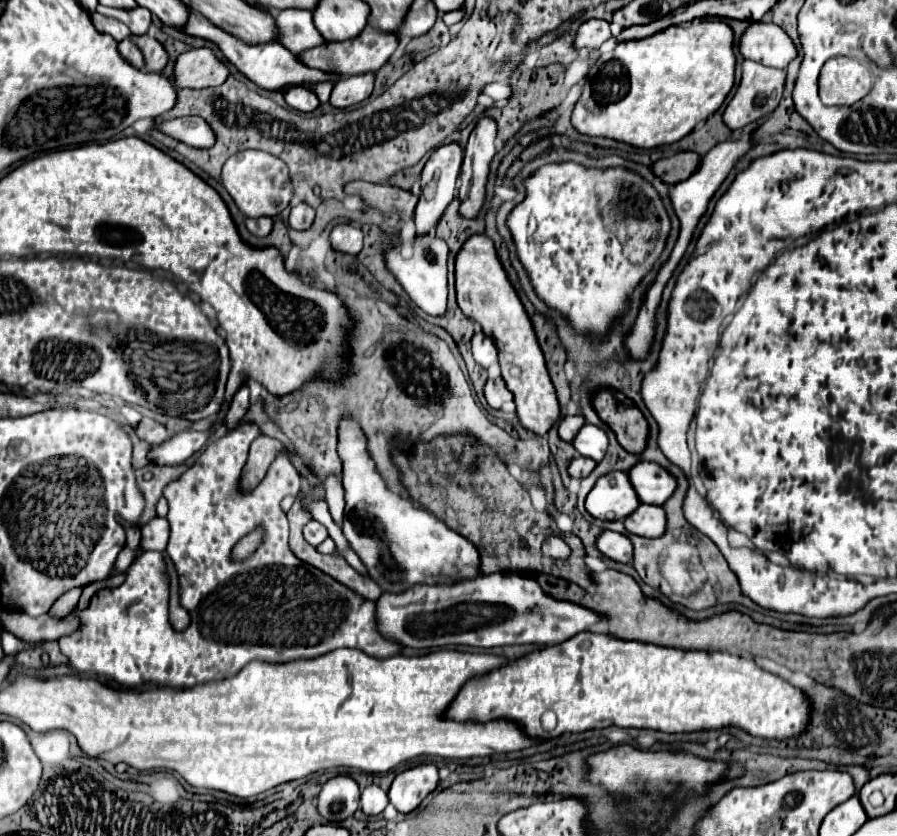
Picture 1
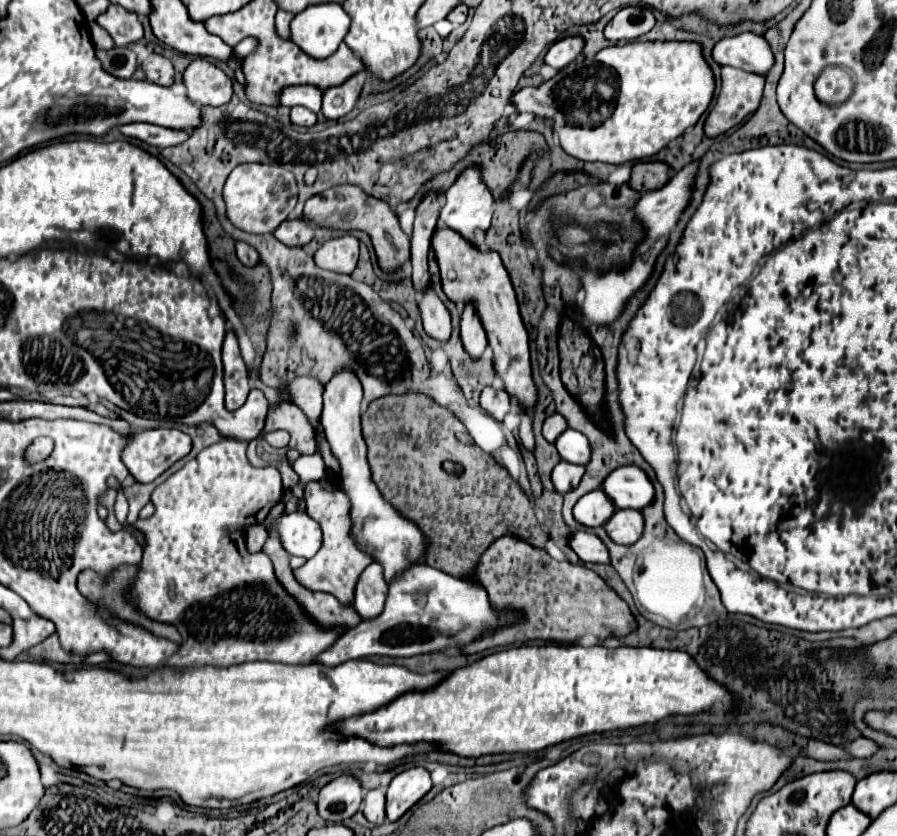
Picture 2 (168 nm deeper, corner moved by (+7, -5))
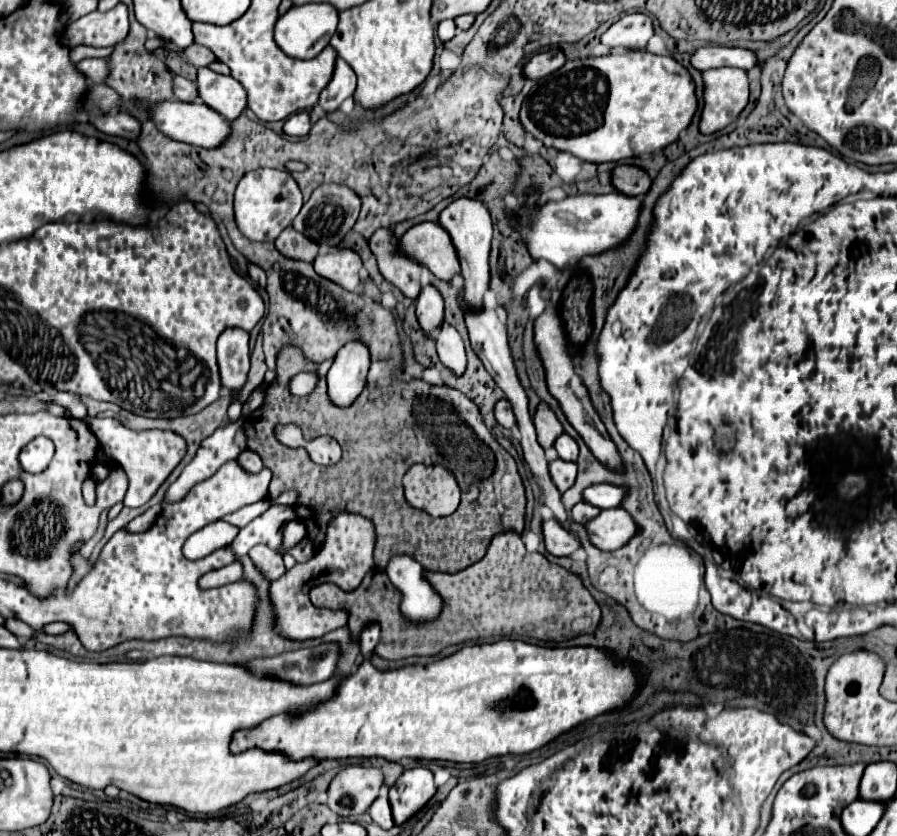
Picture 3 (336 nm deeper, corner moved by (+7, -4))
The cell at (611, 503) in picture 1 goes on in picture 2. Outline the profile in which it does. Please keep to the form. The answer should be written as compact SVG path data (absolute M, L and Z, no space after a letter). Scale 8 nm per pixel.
M592 490L576 502L574 518L582 526L602 526L614 514L614 510L614 504L606 500L602 490Z

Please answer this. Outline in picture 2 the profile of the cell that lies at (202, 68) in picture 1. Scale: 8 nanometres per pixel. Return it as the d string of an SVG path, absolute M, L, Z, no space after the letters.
M194 60L184 72L188 98L198 106L224 106L230 102L234 90L232 80L208 60Z

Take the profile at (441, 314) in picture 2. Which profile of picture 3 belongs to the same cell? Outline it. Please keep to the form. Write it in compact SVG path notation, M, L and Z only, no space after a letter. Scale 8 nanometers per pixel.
M442 323L442 327L438 327L438 331L434 331L432 337L436 341L440 361L448 369L452 369L456 375L460 375L466 369L466 353L464 353L464 343L458 331L448 323Z

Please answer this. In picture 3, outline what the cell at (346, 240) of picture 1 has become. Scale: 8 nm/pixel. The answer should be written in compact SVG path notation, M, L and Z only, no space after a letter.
M336 249L326 255L318 255L318 259L314 259L314 269L316 273L328 277L340 287L354 291L360 283L362 259L352 249Z

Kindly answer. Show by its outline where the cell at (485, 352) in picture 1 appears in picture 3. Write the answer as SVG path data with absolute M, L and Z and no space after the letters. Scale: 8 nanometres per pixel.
M460 197L460 199L452 201L440 213L440 225L450 233L452 243L454 243L458 257L460 257L466 307L470 307L470 311L480 311L482 309L482 297L490 287L490 267L488 267L488 253L490 253L490 241L492 241L490 211L482 201L476 201L470 197Z

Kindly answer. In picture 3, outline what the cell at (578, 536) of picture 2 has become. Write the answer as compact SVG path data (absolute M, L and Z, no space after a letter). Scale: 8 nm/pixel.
M546 519L542 529L546 539L546 549L556 557L564 557L564 555L568 557L582 547L582 543L574 537L574 533L562 527L562 523L556 523L556 519Z

